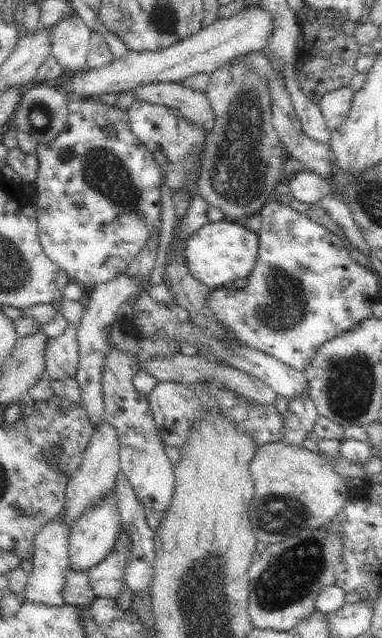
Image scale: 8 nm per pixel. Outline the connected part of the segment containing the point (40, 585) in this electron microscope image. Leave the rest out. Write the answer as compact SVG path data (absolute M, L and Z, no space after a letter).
M65 509L46 523L34 539L34 555L32 571L28 574L28 581L23 594L30 601L37 601L47 606L62 607L65 605L63 589L69 567L69 533L70 525L65 520Z

